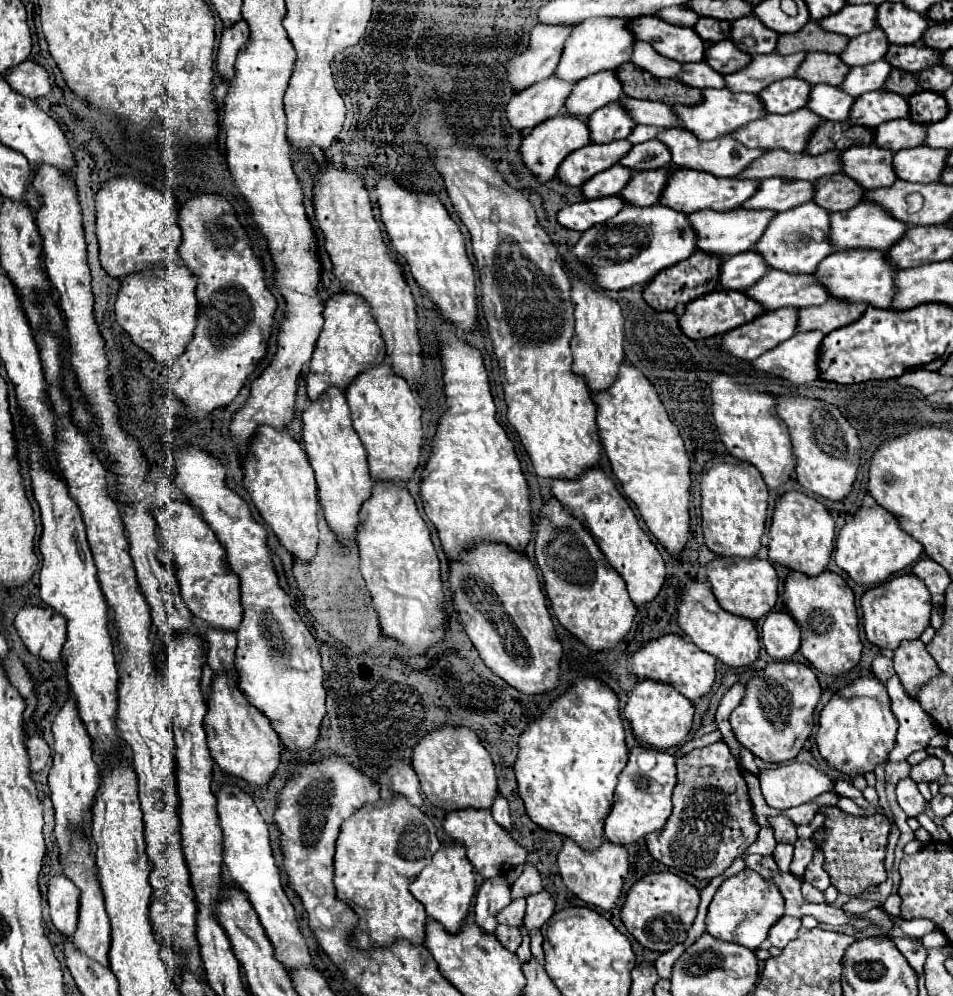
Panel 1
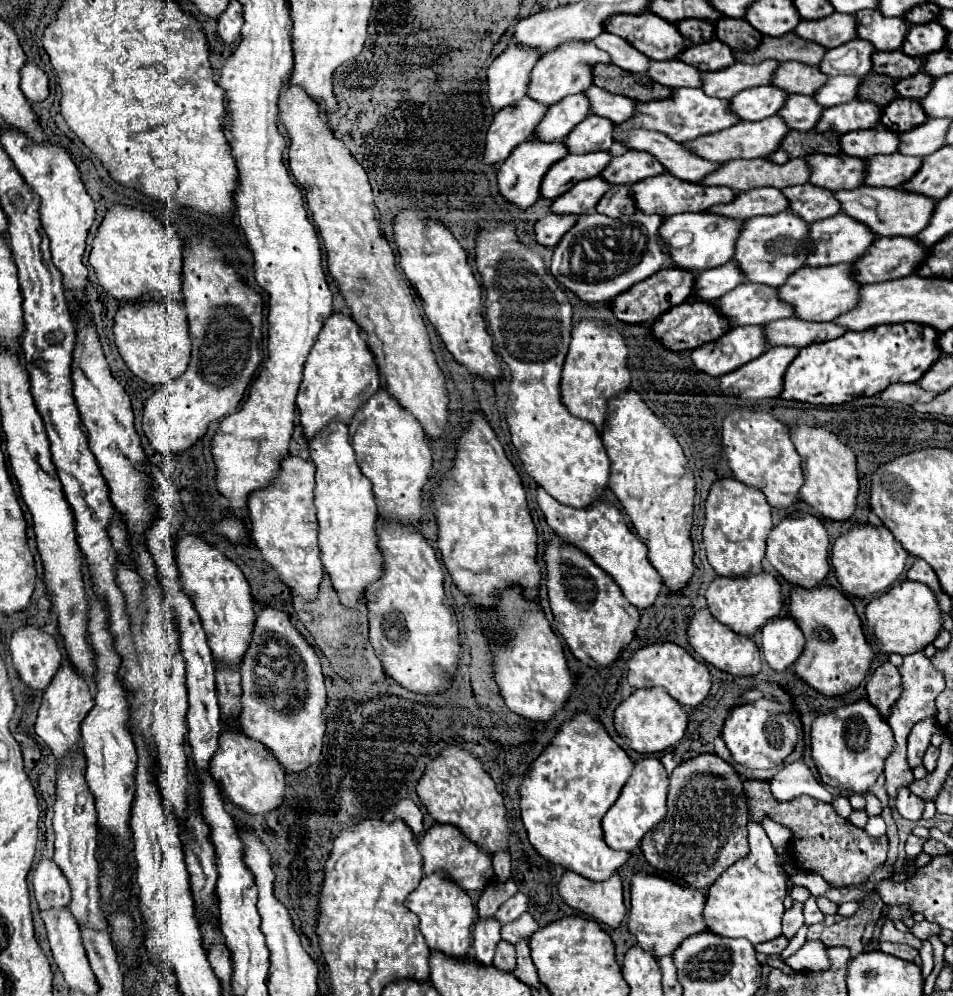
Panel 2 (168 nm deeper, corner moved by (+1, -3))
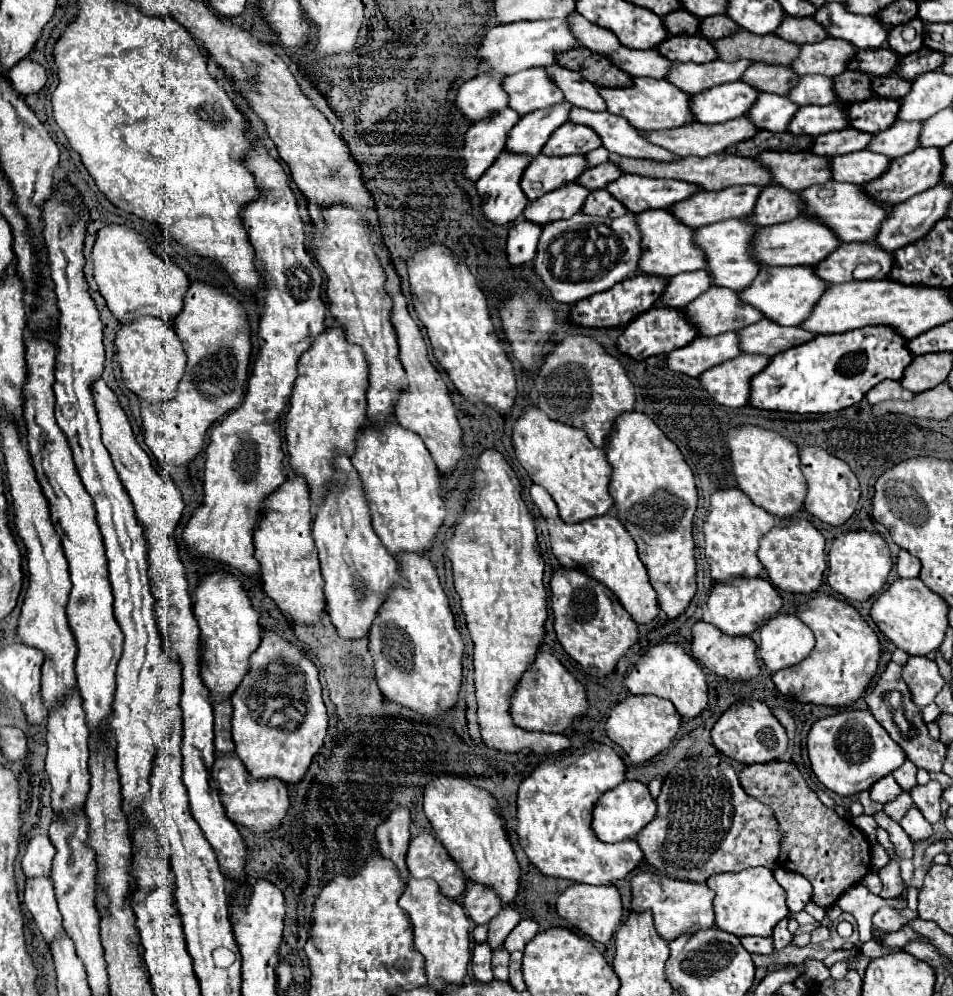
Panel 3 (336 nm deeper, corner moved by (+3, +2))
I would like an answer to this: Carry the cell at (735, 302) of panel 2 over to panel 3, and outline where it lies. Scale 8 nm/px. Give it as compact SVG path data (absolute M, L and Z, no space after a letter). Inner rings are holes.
M710 287L698 299L684 307L686 319L698 329L698 335L716 337L728 331L740 331L762 319L754 307L738 303L738 293L724 287Z

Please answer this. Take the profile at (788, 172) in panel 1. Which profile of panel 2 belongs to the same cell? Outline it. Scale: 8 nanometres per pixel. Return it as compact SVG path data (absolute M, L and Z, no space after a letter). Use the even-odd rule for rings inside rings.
M756 158L756 160L730 160L724 162L722 168L718 168L716 172L712 172L712 176L706 176L704 182L706 186L728 186L736 192L746 192L752 188L760 188L760 186L774 186L774 188L786 188L786 186L796 186L796 184L806 184L810 180L810 166L806 158L794 158L788 160L786 164L776 164L768 158Z

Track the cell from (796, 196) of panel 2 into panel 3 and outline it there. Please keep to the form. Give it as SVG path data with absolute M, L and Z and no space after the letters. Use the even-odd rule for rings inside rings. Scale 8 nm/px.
M768 185L760 191L754 211L746 221L756 227L768 227L796 219L798 211L802 211L802 205L798 205L798 193L788 193L784 187Z

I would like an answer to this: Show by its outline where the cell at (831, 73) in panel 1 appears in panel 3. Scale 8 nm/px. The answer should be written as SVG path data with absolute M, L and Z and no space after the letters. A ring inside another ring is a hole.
M754 63L744 71L742 81L762 93L786 95L786 91L790 91L790 87L794 87L794 83L798 81L798 75L794 75L794 71L790 71L788 65Z

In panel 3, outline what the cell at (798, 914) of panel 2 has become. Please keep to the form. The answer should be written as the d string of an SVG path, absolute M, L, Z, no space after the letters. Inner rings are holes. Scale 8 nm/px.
M782 919L776 927L774 927L774 933L772 933L772 939L774 939L774 951L780 951L784 949L790 941L792 941L792 935L788 931L788 919Z

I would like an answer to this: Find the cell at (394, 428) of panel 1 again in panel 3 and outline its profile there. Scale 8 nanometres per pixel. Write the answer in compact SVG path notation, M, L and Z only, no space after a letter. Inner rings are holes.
M390 421L386 427L368 425L358 435L352 465L362 479L374 533L380 537L386 551L394 557L402 553L424 555L444 523L446 507L440 497L438 469L422 439L398 427L396 421Z

